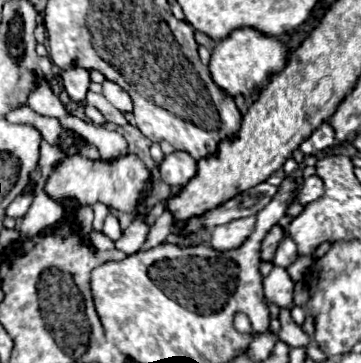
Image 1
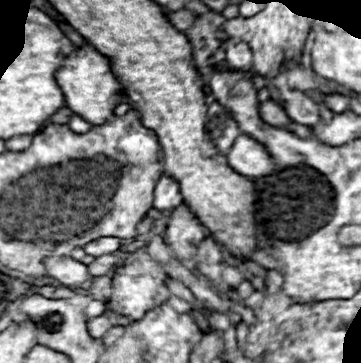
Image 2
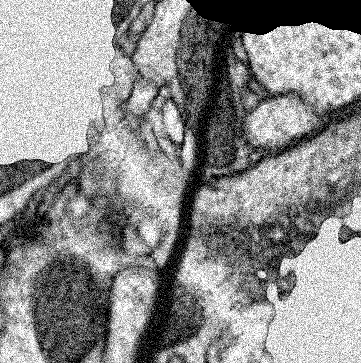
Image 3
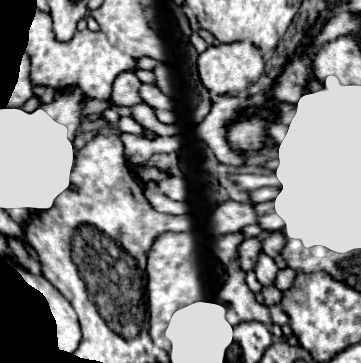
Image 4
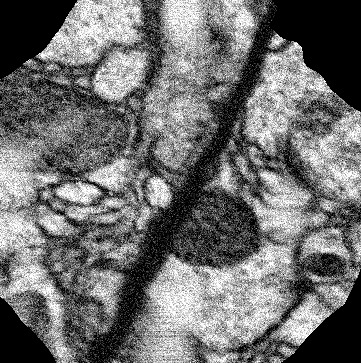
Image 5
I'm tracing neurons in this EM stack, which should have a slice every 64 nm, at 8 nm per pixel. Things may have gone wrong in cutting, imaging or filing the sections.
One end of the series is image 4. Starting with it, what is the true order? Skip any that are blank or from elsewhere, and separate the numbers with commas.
4, 5, 3, 1, 2

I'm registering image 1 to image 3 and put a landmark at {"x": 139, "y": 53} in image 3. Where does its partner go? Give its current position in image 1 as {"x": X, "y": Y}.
{"x": 53, "y": 54}

